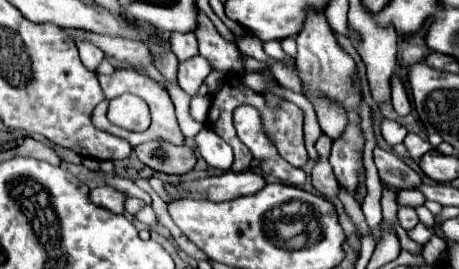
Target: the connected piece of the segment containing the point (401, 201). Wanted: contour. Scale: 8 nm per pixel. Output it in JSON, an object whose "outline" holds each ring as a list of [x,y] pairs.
{"outline":[[[401,190],[397,194],[397,204],[399,206],[411,206],[417,208],[421,204],[425,204],[425,196],[419,190]]]}

